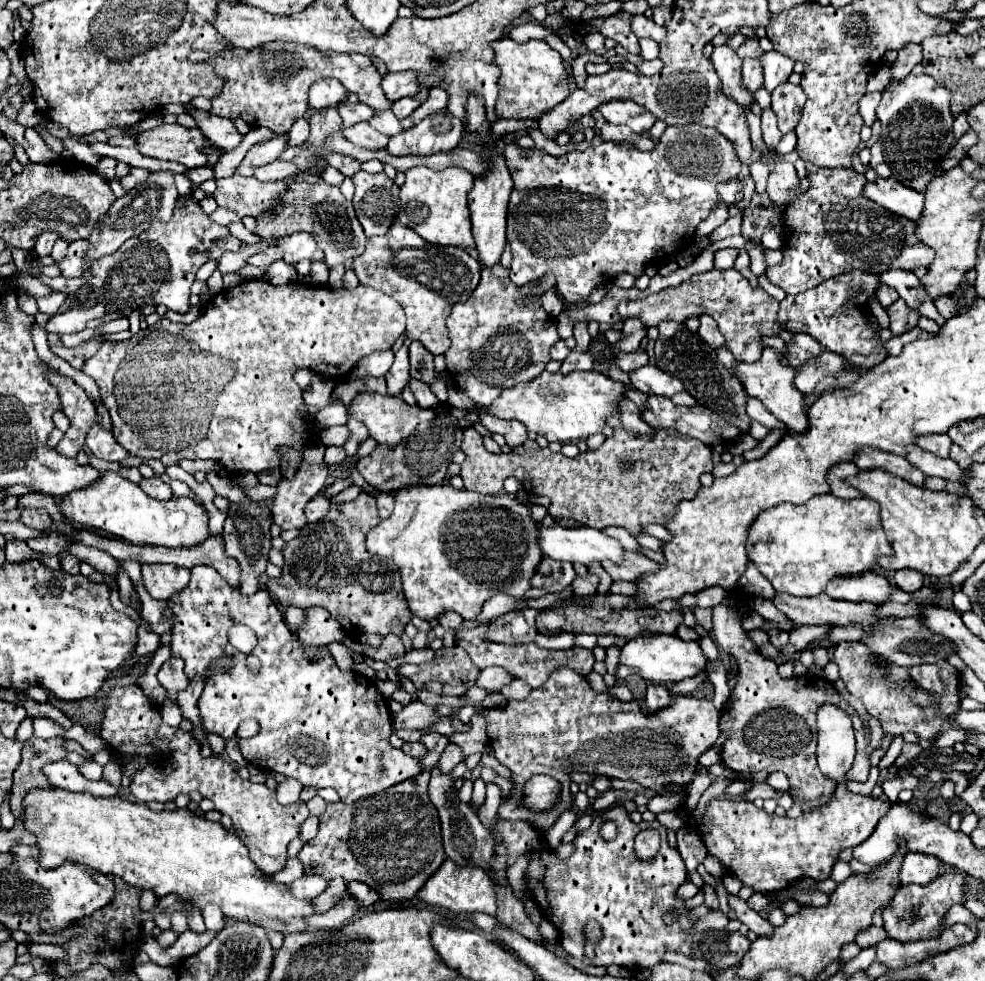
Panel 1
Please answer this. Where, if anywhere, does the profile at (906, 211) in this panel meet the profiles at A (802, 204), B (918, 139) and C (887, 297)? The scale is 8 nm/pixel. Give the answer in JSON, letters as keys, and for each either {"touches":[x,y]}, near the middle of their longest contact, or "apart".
{"A":{"touches":[885,207]},"B":{"touches":[901,183]},"C":"apart"}

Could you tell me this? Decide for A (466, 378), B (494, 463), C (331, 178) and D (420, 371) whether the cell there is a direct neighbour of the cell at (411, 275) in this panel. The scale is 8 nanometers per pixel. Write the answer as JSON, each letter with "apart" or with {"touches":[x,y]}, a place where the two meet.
{"A":{"touches":[452,308]},"B":"apart","C":"apart","D":{"touches":[424,347]}}

